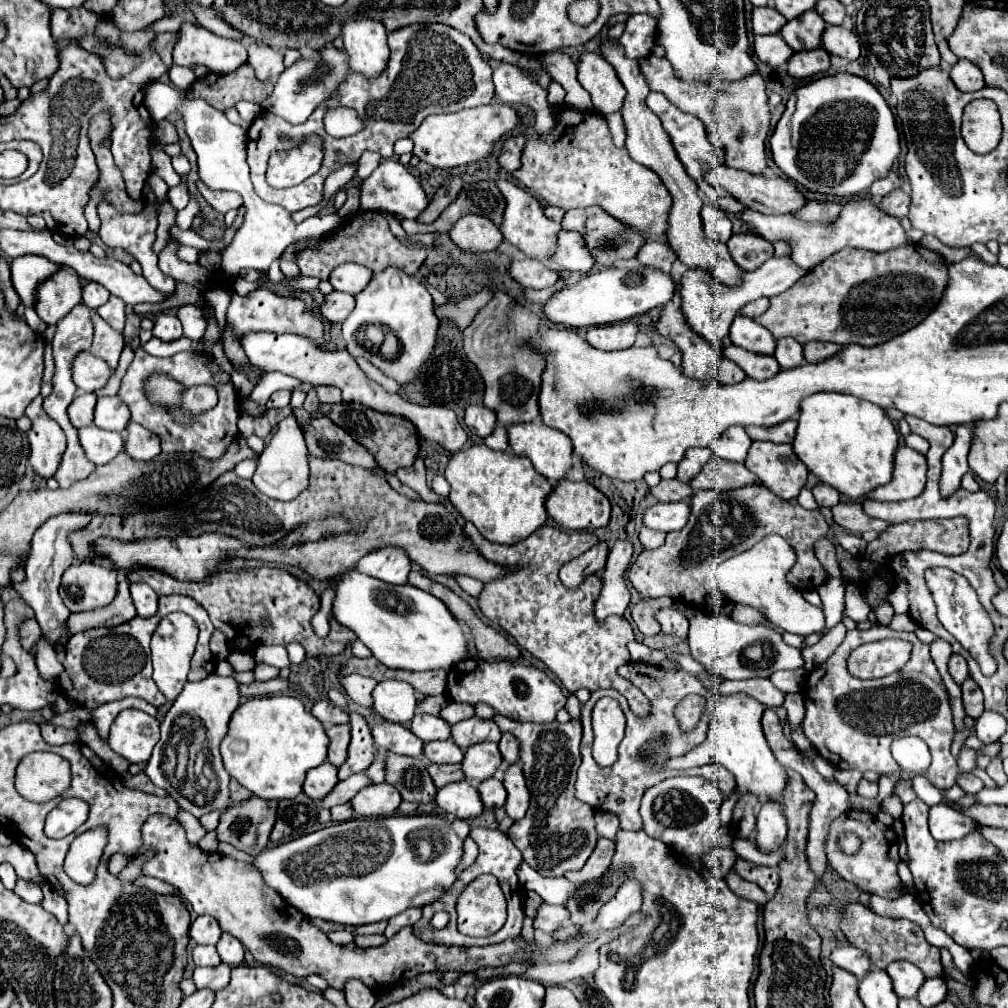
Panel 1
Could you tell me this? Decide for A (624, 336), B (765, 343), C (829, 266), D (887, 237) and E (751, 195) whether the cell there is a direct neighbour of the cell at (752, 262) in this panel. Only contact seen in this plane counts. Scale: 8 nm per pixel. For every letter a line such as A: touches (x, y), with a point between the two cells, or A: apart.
A: apart
B: apart
C: apart
D: touches (766, 238)
E: apart

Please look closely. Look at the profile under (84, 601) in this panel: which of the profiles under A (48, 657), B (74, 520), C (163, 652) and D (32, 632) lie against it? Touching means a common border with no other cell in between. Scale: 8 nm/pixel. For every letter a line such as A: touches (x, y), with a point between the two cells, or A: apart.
A: apart
B: touches (60, 584)
C: apart
D: apart

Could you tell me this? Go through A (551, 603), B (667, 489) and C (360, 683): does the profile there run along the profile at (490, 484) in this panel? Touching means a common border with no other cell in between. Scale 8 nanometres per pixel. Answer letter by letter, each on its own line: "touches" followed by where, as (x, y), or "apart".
A: touches (500, 543)
B: apart
C: apart

